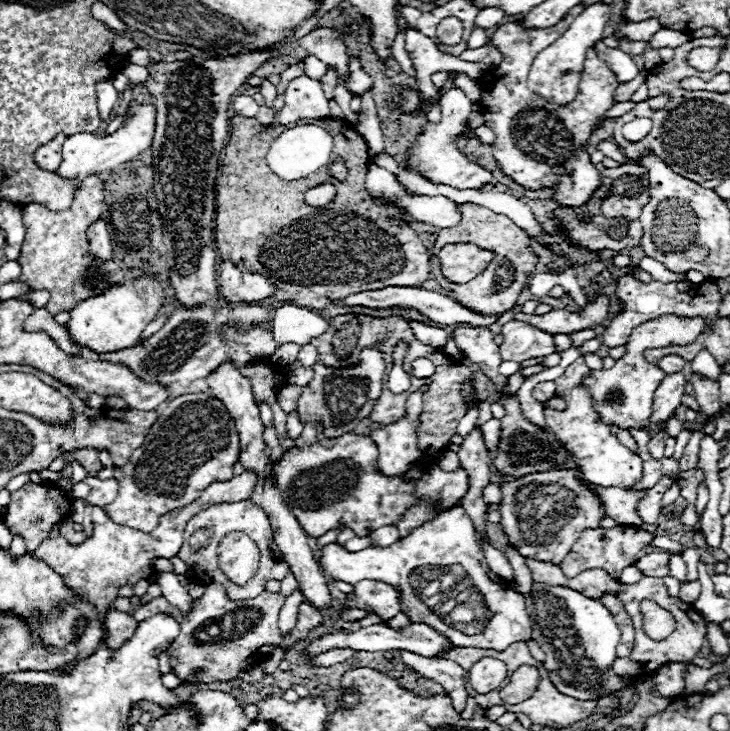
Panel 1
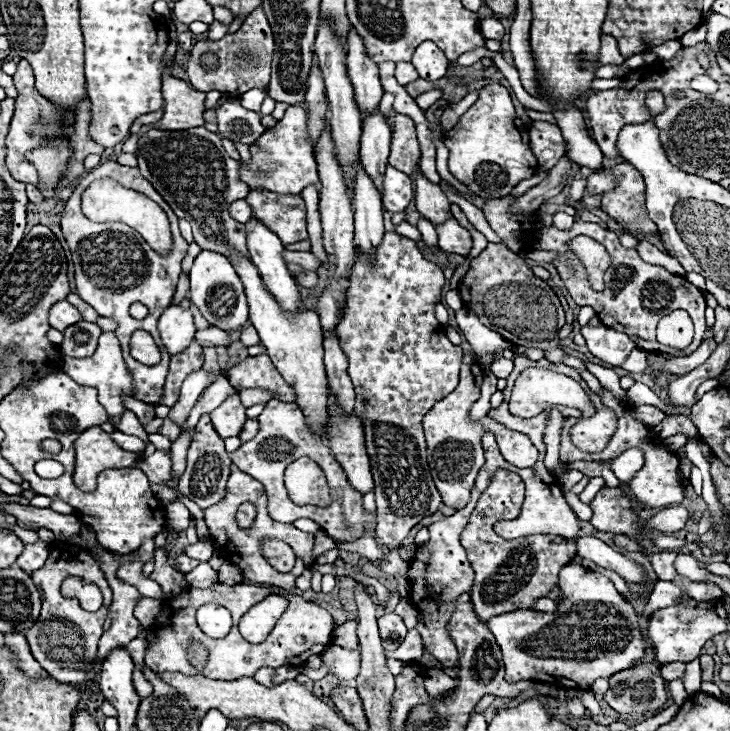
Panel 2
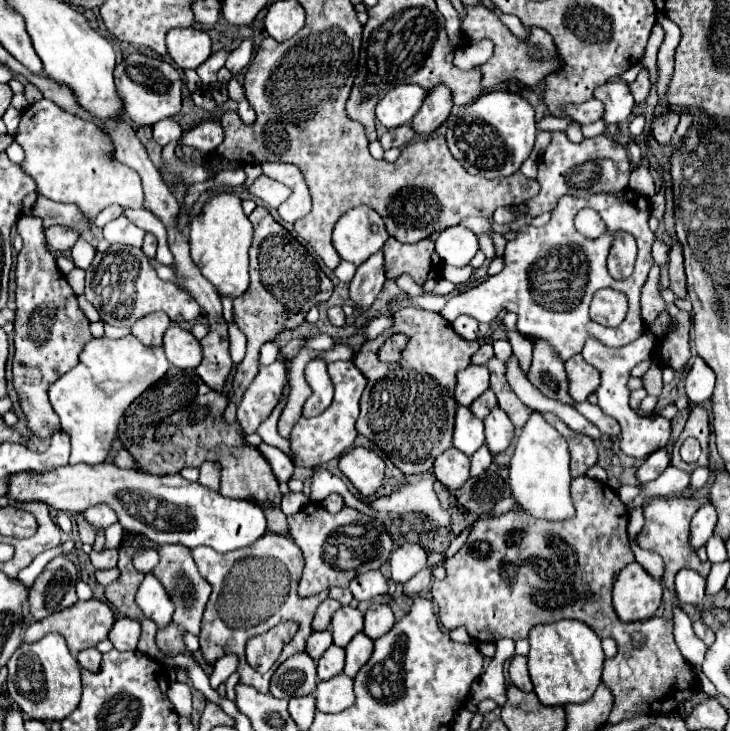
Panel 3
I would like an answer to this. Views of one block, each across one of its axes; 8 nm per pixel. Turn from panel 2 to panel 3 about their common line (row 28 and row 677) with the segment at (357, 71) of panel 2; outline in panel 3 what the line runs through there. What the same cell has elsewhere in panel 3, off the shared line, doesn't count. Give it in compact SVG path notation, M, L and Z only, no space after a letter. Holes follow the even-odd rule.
M360 632L360 636L354 636L352 642L346 646L346 666L344 666L344 674L354 678L356 672L370 660L374 652L374 642L368 640L368 636L364 636Z

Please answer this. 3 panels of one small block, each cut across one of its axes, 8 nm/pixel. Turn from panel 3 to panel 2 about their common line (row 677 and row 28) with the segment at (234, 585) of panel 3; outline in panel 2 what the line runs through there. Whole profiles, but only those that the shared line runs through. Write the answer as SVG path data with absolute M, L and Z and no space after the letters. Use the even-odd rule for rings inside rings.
M256 8L256 12L252 12L242 28L234 34L226 34L222 40L200 40L196 42L196 46L192 48L192 54L188 58L186 64L186 72L190 78L190 84L196 90L202 92L210 92L210 90L220 90L220 92L236 92L236 94L244 94L252 88L266 88L270 82L270 64L272 64L272 54L274 54L274 36L272 36L272 28L266 20L264 8ZM204 50L214 50L218 56L218 70L216 72L202 72L202 68L198 66L198 54Z

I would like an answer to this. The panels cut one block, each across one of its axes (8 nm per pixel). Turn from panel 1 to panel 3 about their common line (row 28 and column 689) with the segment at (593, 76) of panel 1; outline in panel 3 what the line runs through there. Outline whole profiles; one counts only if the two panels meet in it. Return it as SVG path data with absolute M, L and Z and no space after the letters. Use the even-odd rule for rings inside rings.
M656 498L650 504L644 506L644 528L638 534L638 544L644 550L652 550L660 554L666 562L666 572L664 572L664 586L674 592L674 576L680 568L692 568L704 578L708 577L712 564L707 560L702 562L696 552L690 548L690 520L694 512L698 510L698 500L696 498Z

